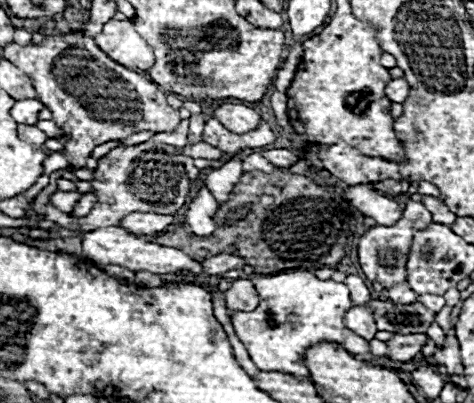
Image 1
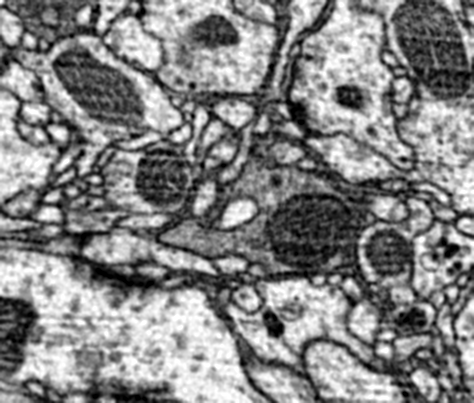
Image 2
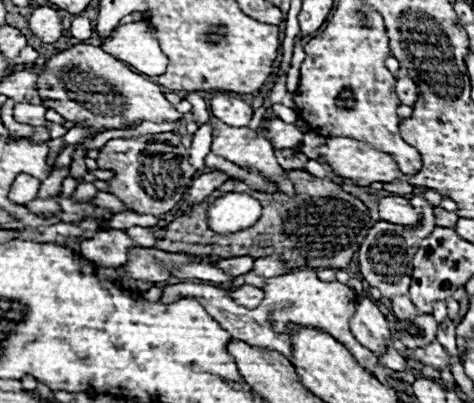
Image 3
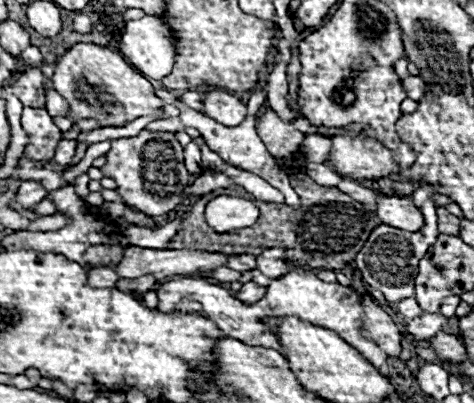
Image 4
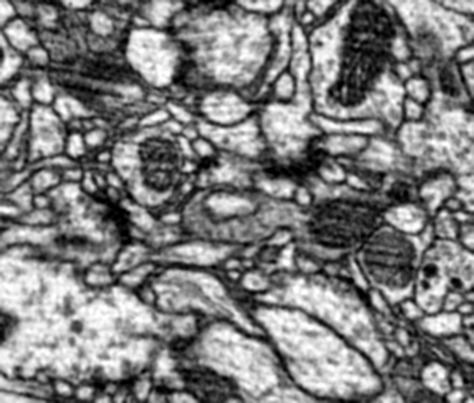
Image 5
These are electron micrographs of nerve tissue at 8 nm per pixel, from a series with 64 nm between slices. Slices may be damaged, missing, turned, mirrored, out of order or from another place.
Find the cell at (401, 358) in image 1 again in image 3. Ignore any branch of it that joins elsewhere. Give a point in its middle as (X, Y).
(435, 355)

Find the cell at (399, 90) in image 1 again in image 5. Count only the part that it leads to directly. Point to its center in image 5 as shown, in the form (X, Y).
(418, 89)

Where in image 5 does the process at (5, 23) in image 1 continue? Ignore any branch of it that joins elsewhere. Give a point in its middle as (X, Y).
(21, 36)

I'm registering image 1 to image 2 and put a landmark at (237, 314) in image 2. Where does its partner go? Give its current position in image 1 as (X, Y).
(234, 313)

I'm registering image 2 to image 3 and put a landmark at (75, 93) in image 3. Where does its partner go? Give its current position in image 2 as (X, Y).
(82, 93)

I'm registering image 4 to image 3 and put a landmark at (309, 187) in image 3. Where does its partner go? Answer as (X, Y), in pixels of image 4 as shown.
(306, 189)

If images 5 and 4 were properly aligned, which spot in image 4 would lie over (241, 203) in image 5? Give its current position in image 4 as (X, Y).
(241, 211)

